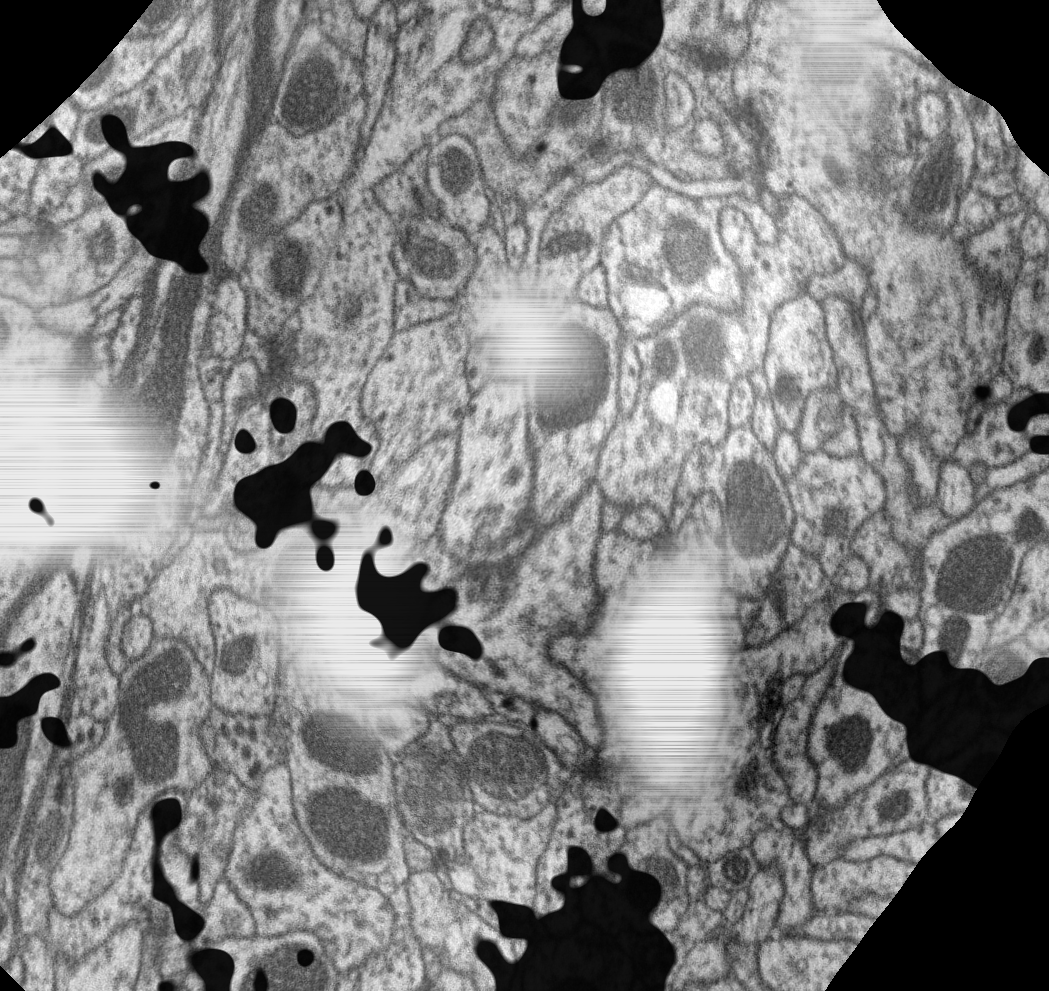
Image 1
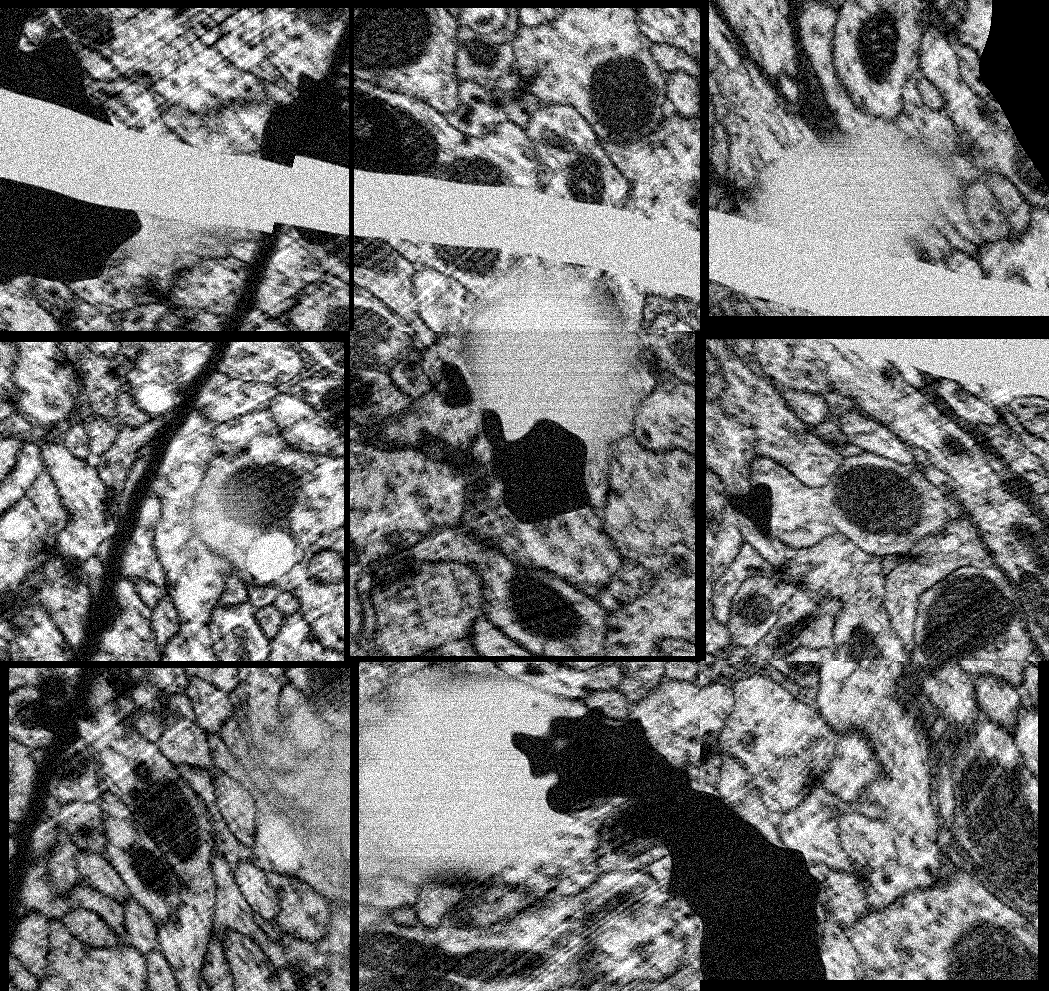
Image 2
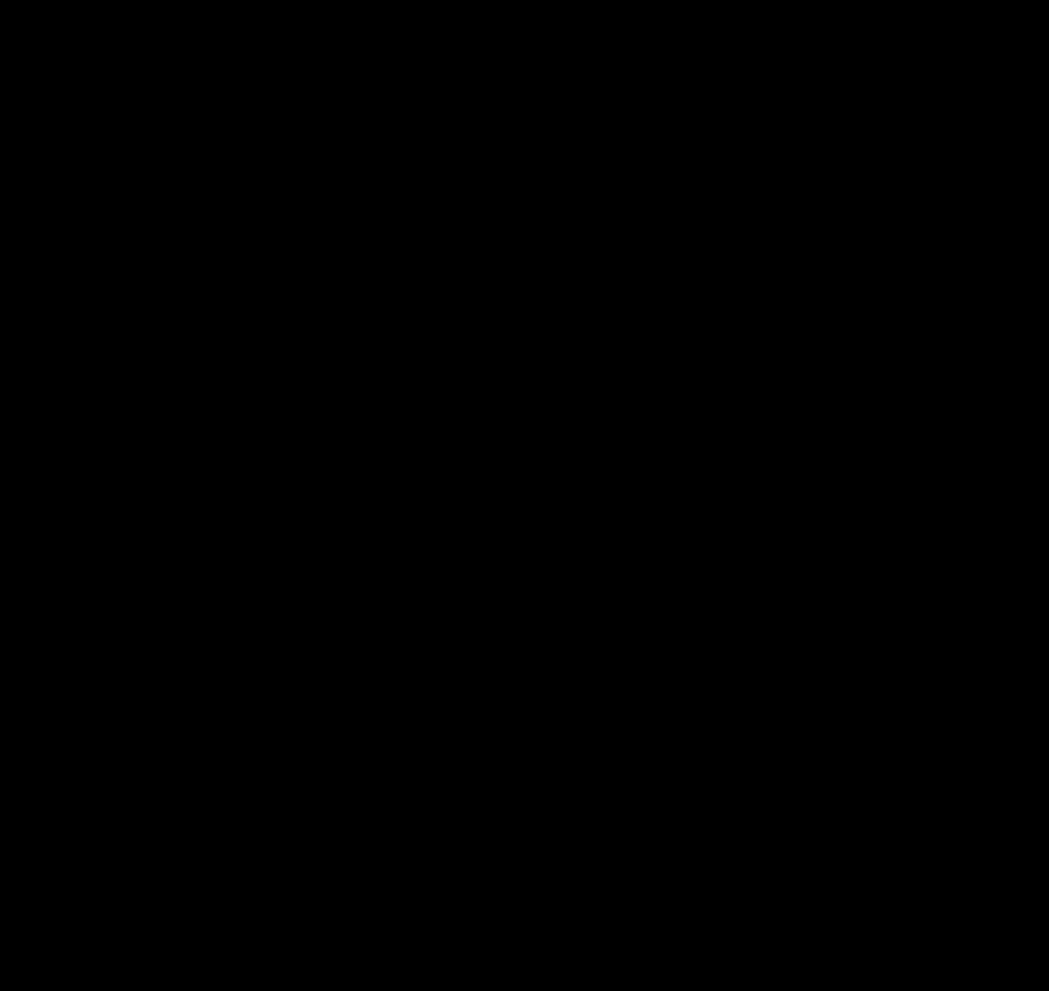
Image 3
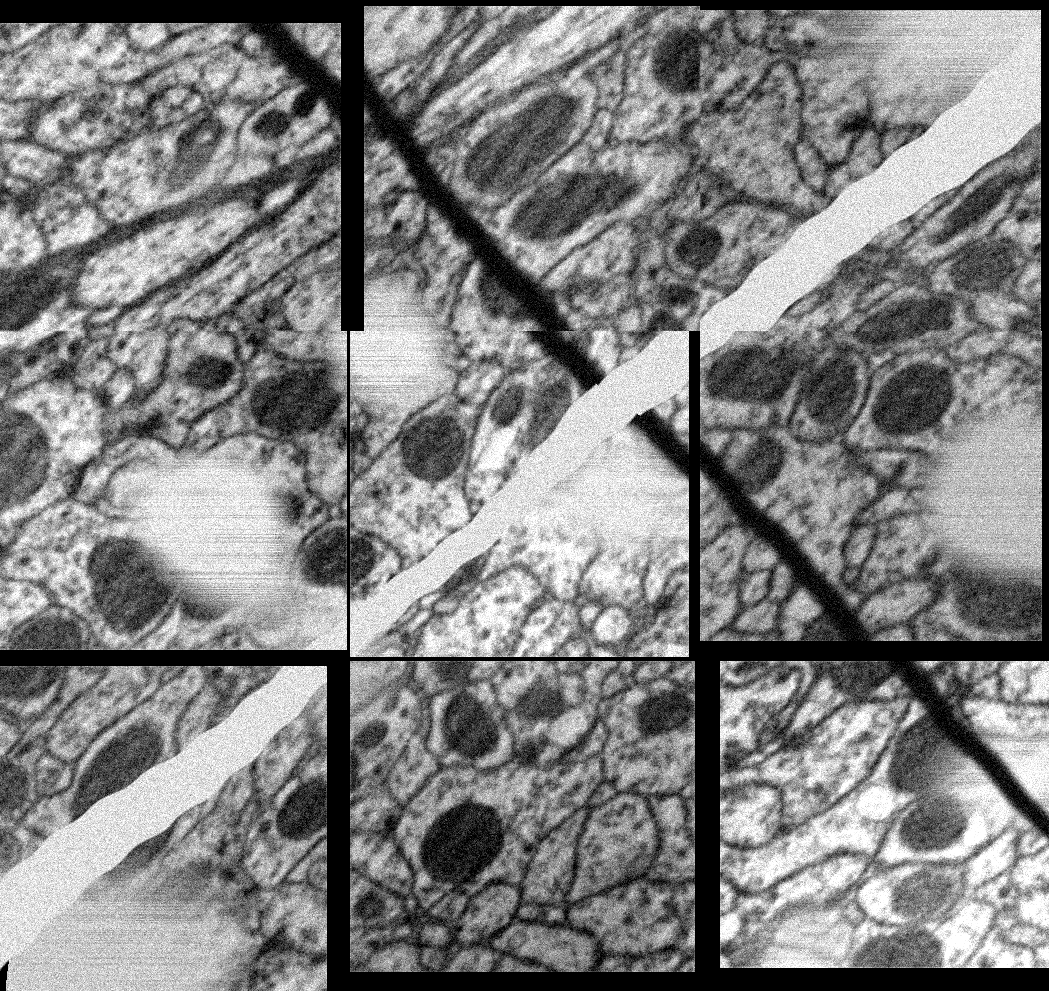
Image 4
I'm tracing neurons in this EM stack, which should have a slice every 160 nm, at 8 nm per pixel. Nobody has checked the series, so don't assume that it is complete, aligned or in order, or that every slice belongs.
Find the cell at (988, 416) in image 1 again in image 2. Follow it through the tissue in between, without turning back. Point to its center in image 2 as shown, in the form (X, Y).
(258, 990)

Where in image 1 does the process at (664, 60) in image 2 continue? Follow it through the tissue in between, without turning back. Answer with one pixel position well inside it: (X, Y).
(116, 661)

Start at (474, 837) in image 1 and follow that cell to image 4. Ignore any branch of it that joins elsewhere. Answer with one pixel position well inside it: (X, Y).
(281, 748)

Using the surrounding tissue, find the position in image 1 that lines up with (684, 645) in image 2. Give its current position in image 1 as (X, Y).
(515, 267)

